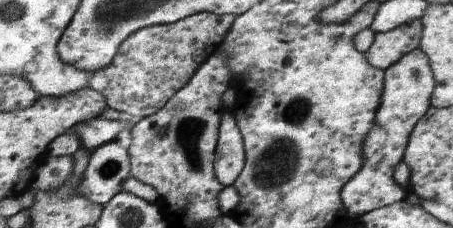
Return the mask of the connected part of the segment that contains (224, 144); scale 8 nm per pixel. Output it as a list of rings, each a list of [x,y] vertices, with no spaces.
[[[229,109],[222,115],[214,154],[213,167],[217,181],[224,187],[232,185],[243,169],[246,153],[240,129]]]

